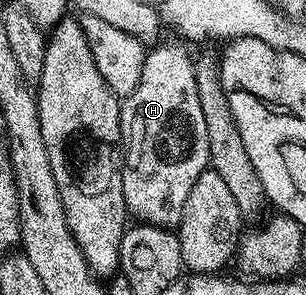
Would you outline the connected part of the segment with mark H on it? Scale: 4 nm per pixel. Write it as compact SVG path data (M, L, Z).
M160 42L144 59L139 63L142 68L142 76L135 79L134 85L136 87L132 90L132 95L122 102L122 109L120 112L120 121L122 123L122 134L126 139L126 149L123 151L122 157L124 160L124 195L128 197L129 207L133 211L136 210L140 214L145 214L145 219L151 220L156 224L167 223L168 213L172 209L183 207L186 196L190 196L190 188L194 188L194 180L198 180L198 176L203 170L209 169L210 159L212 153L210 152L210 132L206 128L206 116L202 113L202 104L198 96L198 80L196 79L196 64L194 61L194 54L187 50L185 43L180 42Z

